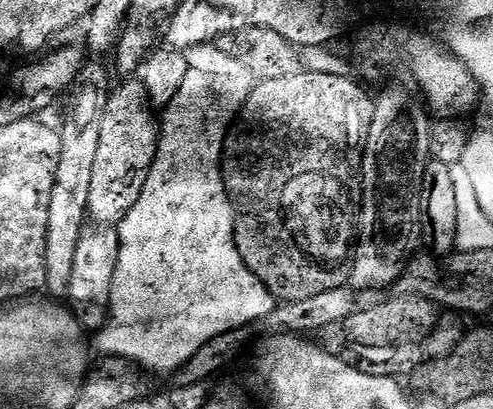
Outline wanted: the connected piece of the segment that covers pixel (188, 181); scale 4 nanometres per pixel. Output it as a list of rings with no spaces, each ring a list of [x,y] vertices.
[[[216,46],[191,47],[184,52],[189,71],[160,124],[157,153],[139,201],[116,228],[119,261],[111,289],[108,320],[96,336],[104,354],[128,359],[149,371],[180,372],[207,341],[237,327],[256,324],[273,312],[273,294],[247,269],[233,240],[233,203],[219,174],[219,156],[235,108],[244,100],[254,75]]]

